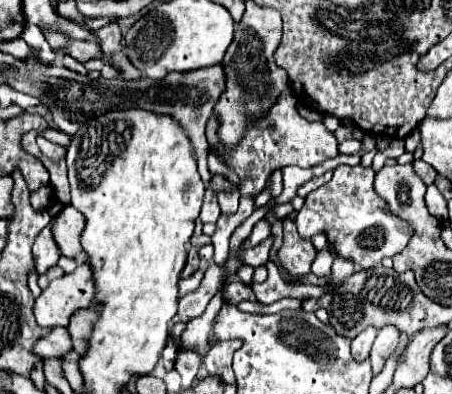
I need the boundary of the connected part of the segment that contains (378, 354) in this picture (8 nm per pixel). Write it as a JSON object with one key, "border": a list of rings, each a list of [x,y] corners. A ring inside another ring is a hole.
{"border":[[[387,326],[387,328],[379,330],[379,334],[377,334],[375,342],[373,342],[373,348],[371,348],[371,356],[369,356],[371,364],[373,364],[373,374],[381,372],[385,360],[393,354],[399,340],[401,340],[401,332],[397,328]]]}

